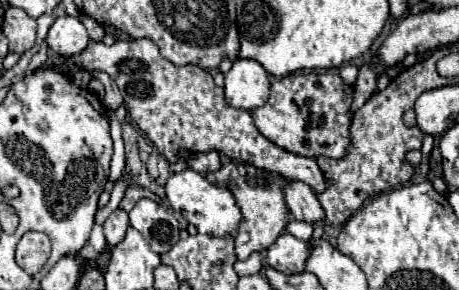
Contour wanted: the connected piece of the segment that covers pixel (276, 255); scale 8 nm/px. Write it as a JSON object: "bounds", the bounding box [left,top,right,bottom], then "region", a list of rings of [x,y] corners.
{"bounds":[266,232,308,274],"region":[[[282,232],[266,250],[266,264],[284,274],[298,274],[304,270],[304,256],[308,256],[306,241]]]}

